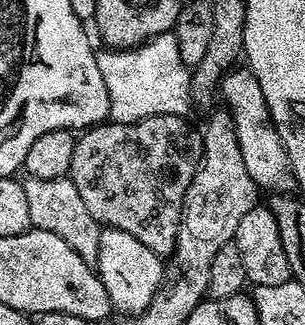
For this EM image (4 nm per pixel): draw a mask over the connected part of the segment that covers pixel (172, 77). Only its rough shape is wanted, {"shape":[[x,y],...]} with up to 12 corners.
{"shape":[[176,36],[97,51],[110,118],[189,115]]}

